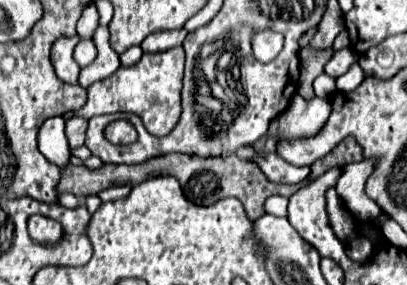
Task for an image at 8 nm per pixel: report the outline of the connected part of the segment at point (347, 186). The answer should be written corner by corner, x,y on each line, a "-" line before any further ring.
375,158
347,164
343,168
343,176
339,178
339,184
335,188
341,194
341,198
345,200
347,208
353,212
353,216
365,224
375,222
383,214
381,206
365,194
365,184
367,184
369,176
373,174
375,164
377,164

